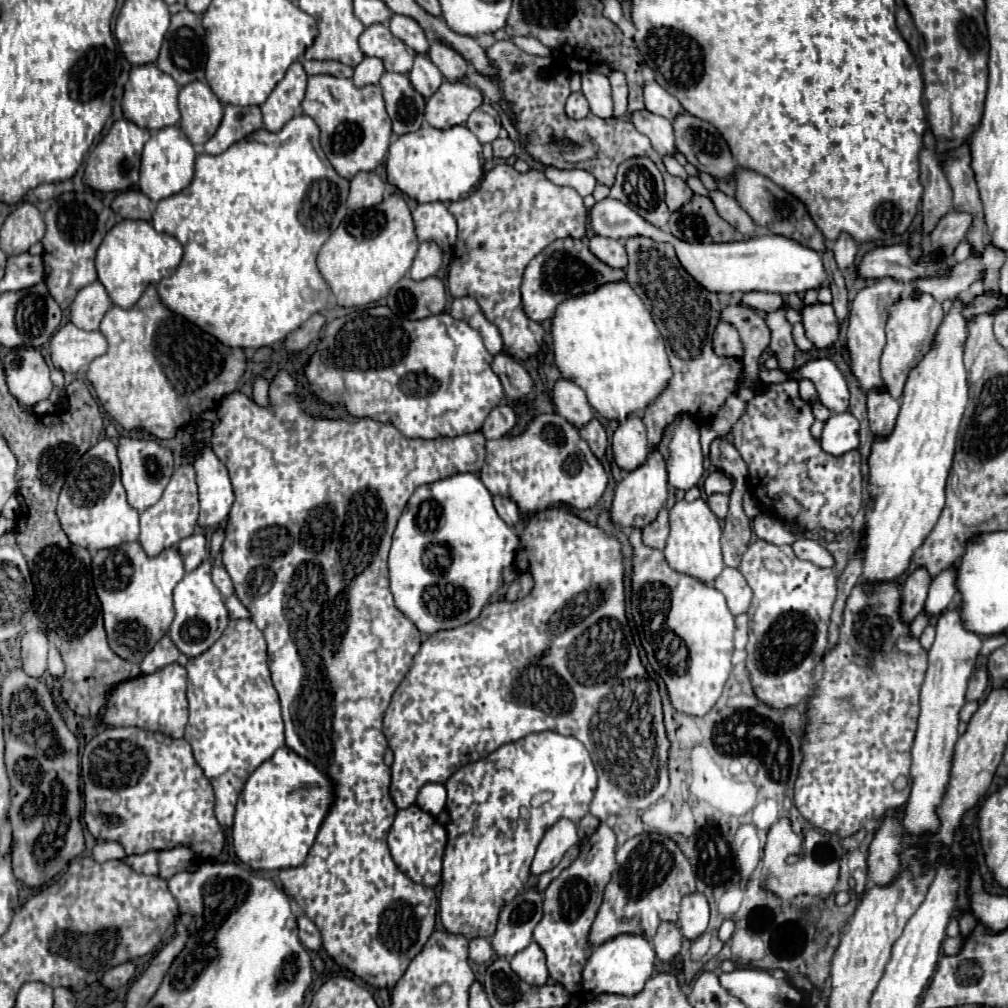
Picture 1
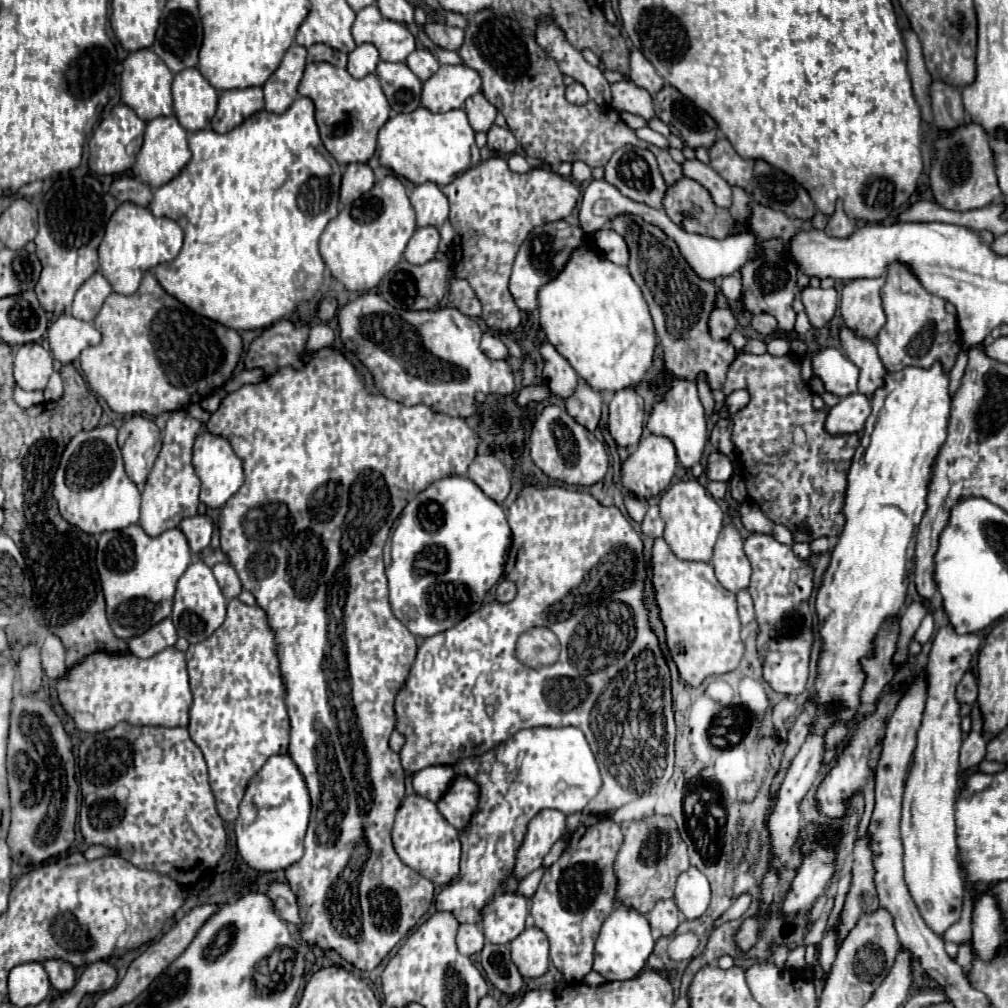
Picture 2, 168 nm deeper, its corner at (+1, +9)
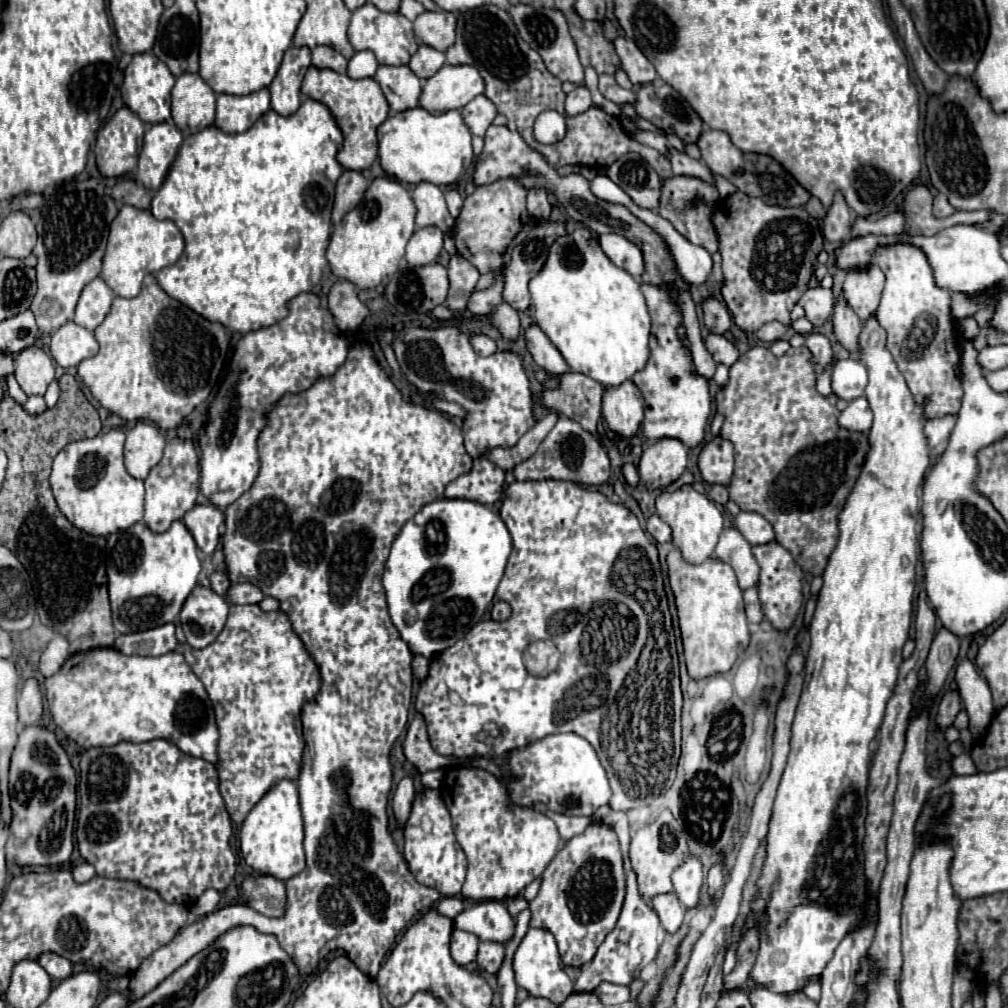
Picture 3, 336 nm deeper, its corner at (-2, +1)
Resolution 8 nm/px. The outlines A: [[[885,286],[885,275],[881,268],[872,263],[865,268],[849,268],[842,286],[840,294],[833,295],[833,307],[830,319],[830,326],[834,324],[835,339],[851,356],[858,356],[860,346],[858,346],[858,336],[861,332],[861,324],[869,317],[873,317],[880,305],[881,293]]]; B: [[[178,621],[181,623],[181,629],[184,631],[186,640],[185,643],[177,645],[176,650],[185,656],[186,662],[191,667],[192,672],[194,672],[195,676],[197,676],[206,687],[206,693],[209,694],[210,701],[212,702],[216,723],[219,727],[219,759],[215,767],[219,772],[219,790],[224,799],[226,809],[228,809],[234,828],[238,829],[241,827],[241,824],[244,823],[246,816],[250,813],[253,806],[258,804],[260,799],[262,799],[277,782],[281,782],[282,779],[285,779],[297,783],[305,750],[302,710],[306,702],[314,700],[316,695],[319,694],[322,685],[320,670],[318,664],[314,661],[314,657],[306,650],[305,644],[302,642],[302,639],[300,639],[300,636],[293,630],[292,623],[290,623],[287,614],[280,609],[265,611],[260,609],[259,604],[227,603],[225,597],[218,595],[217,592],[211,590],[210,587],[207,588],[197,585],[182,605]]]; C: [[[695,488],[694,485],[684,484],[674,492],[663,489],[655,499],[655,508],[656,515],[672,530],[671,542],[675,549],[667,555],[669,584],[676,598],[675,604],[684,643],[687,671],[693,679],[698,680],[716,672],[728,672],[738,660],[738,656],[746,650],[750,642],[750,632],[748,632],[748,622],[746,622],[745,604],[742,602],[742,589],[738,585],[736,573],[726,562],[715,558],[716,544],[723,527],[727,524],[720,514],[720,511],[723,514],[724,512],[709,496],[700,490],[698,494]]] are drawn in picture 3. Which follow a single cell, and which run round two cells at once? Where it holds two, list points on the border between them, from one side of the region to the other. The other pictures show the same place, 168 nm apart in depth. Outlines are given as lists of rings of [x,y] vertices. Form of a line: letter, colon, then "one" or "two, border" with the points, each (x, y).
A: two, border (843, 291), (842, 295), (861, 322)
B: two, border (229, 603), (225, 623), (217, 636), (208, 645), (194, 648), (185, 643)
C: two, border (675, 549), (690, 563), (700, 563), (708, 557), (714, 557)

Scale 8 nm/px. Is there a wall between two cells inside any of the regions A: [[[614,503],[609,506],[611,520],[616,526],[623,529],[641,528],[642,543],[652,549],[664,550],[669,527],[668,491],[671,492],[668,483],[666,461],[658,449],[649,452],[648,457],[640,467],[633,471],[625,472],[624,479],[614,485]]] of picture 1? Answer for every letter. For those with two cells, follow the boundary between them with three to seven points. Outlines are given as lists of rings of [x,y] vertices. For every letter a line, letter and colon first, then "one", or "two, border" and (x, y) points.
A: two, border (666, 506), (654, 518), (641, 528)

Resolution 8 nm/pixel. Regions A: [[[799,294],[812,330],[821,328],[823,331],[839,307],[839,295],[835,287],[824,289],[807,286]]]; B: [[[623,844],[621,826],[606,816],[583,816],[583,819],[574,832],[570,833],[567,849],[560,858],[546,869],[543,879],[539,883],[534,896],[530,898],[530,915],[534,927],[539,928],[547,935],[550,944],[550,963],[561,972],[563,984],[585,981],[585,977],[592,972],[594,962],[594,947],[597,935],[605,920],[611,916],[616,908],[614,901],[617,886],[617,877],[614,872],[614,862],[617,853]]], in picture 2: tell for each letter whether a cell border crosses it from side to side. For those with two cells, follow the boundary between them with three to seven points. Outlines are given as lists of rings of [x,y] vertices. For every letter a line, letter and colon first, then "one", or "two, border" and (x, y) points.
A: one
B: one

